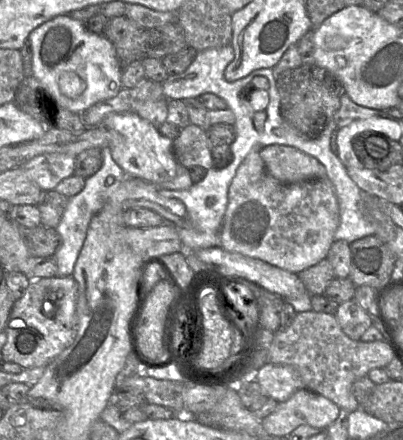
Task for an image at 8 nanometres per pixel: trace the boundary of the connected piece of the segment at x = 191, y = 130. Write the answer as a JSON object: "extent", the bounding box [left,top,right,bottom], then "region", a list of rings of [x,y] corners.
{"extent":[173,123,213,170],"region":[[[190,123],[180,129],[179,135],[173,139],[173,153],[177,162],[188,169],[193,166],[206,170],[213,167],[207,131],[197,125]]]}

